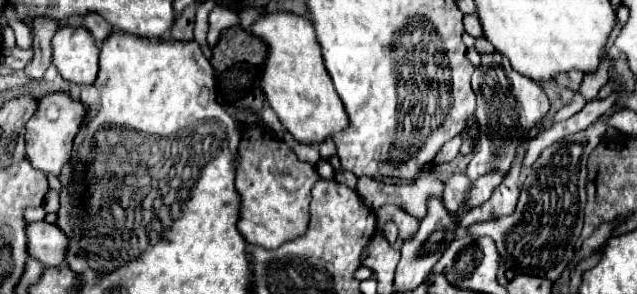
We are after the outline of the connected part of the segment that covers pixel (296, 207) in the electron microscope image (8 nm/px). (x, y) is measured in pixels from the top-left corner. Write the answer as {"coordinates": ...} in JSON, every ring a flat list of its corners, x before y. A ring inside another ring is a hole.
{"coordinates":[[262,123,240,125,240,145,236,157,236,191,242,199,238,211,238,231,252,243,266,249,302,235,308,225,310,189,318,181,318,173,312,165,302,163,294,149,282,139,274,137]]}

